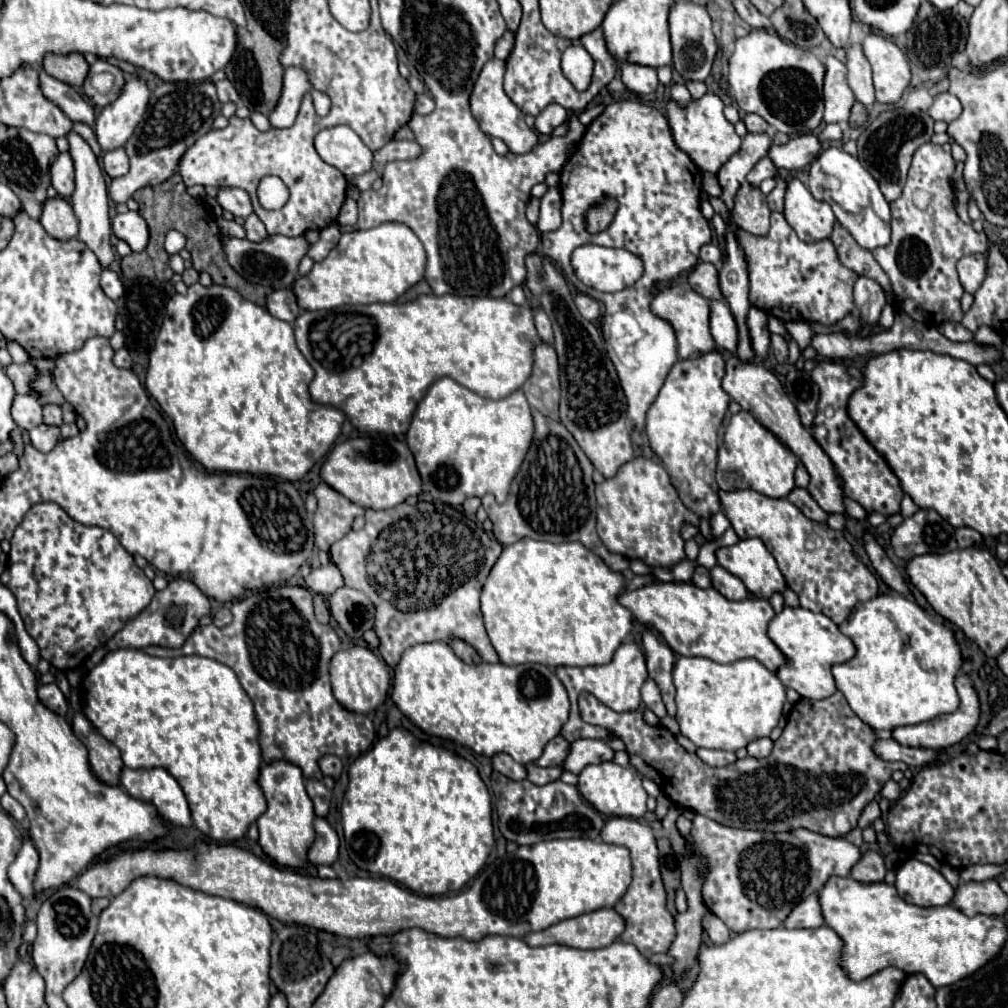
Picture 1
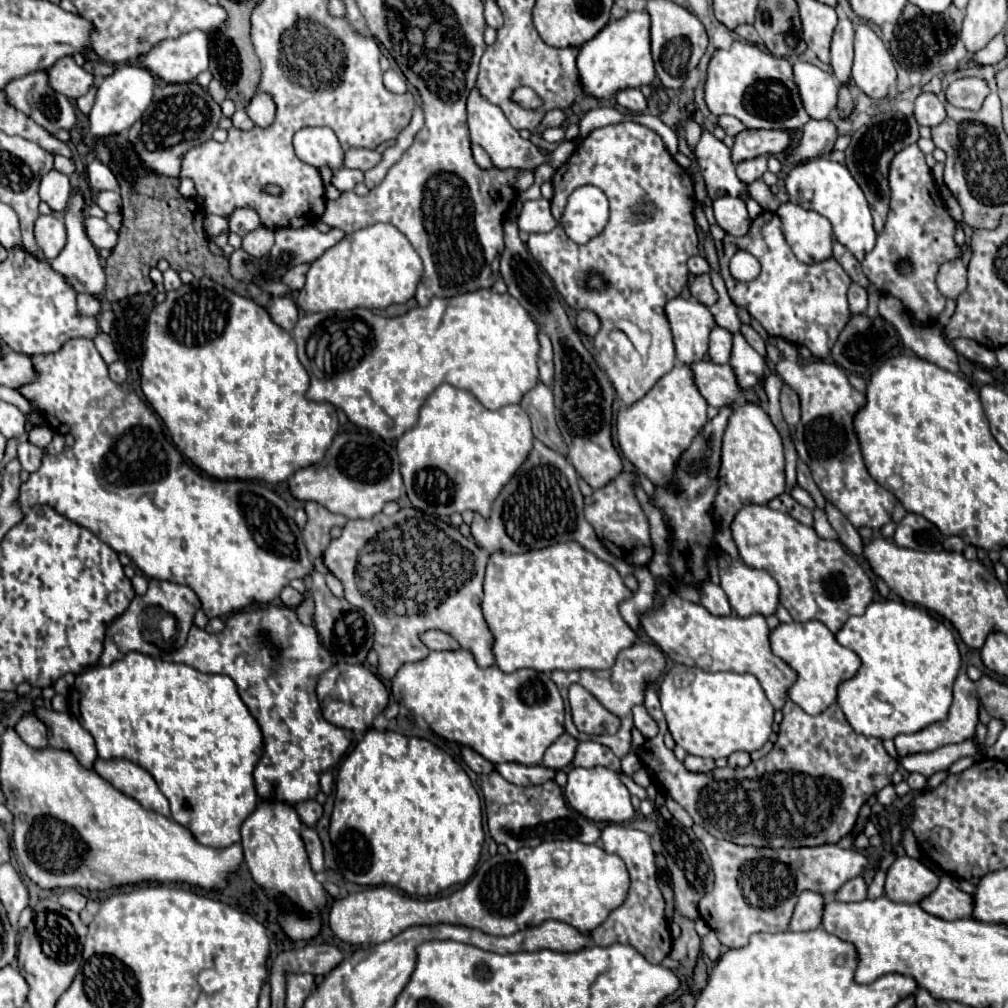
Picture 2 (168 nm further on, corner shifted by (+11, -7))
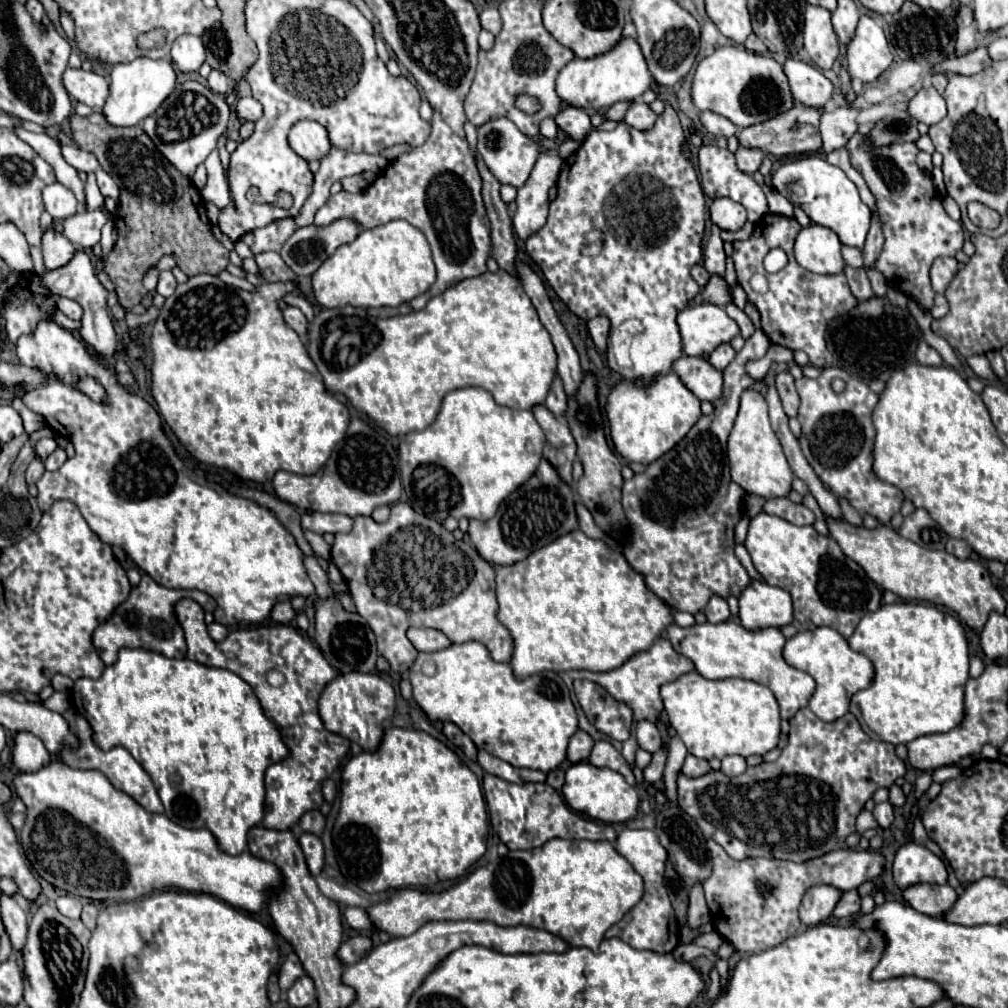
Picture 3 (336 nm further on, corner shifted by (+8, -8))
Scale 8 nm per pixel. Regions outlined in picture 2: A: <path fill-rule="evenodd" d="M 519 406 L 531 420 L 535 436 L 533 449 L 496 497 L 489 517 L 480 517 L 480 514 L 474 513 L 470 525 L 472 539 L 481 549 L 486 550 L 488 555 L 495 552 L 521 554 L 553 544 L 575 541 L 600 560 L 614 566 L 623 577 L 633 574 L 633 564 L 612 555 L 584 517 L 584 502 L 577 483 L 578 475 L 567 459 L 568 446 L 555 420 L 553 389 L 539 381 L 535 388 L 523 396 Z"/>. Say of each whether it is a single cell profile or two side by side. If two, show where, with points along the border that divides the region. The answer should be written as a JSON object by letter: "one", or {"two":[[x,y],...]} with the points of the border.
{"A":{"two":[[535,439],[539,439],[545,445],[566,457]]}}

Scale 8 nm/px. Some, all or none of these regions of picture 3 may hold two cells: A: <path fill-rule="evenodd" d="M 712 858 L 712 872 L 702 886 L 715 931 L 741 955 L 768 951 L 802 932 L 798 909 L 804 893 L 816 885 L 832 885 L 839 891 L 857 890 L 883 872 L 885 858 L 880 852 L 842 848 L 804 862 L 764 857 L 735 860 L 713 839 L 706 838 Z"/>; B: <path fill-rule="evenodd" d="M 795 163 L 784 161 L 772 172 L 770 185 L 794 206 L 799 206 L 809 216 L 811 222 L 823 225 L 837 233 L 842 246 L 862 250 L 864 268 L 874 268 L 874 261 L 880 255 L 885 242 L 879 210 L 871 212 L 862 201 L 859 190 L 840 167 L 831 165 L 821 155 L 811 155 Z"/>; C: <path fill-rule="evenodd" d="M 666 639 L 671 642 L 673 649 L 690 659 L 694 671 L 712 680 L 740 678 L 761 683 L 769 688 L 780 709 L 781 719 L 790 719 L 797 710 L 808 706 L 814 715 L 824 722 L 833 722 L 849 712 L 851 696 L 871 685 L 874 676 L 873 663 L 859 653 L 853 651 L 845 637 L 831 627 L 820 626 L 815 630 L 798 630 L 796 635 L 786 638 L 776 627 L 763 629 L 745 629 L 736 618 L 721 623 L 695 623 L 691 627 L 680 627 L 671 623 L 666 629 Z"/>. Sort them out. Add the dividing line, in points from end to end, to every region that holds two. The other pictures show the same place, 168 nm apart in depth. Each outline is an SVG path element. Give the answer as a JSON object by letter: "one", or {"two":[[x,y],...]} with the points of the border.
{"A":"one","B":{"two":[[872,212],[867,231],[862,249]]},"C":{"two":[[786,638],[781,649],[783,658],[792,666],[804,670],[815,684],[808,705]]}}

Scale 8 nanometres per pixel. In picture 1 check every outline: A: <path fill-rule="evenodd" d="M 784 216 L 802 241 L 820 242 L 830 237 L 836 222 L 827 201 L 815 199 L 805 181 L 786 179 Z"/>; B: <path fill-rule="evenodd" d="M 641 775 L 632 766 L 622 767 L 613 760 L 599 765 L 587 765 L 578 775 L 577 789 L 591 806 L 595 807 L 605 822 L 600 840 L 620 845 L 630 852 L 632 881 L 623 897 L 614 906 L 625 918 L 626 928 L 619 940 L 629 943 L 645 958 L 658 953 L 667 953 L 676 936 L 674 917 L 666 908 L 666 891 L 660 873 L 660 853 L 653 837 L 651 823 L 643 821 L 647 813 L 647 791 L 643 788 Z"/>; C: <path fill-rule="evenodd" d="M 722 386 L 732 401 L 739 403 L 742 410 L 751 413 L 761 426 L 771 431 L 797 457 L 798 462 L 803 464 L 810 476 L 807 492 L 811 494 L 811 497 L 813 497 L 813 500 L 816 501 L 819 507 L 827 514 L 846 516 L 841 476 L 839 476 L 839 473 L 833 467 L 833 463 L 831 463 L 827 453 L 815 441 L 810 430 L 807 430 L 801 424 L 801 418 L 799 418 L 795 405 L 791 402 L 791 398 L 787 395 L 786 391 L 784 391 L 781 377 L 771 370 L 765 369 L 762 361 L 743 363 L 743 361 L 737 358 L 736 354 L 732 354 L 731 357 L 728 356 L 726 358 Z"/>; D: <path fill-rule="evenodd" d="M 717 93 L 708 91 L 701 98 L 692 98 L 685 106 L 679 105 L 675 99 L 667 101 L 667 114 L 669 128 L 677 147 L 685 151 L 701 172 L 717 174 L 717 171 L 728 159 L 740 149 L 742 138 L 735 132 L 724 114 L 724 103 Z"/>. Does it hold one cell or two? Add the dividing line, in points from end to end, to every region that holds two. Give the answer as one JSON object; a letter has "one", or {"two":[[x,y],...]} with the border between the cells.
{"A":"one","B":{"two":[[605,817],[615,815],[641,820]]},"C":"one","D":"one"}

